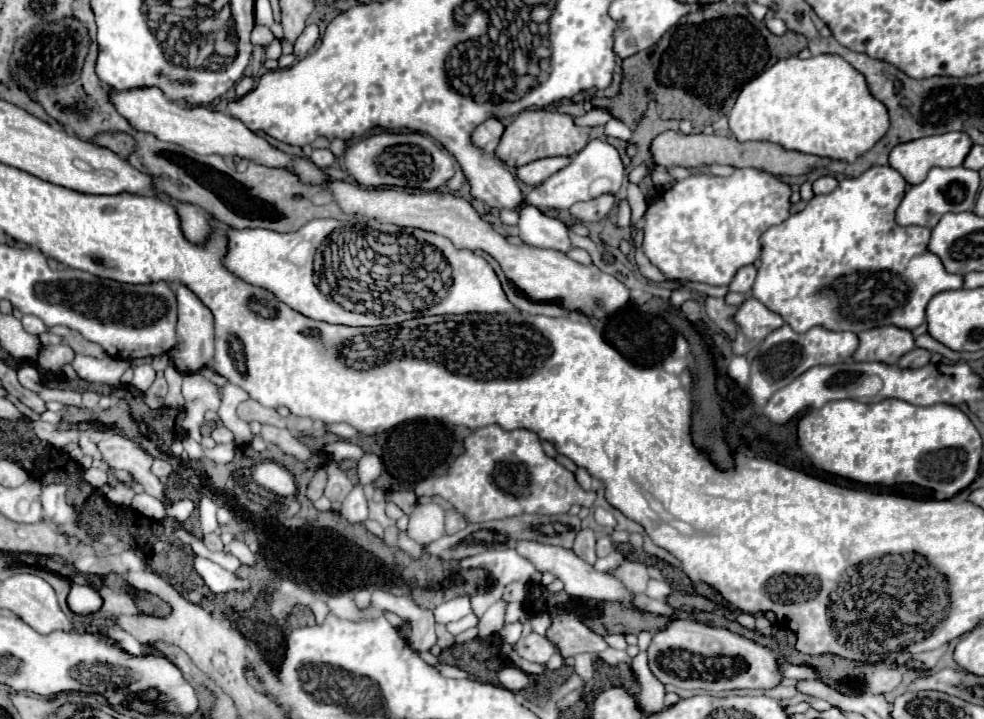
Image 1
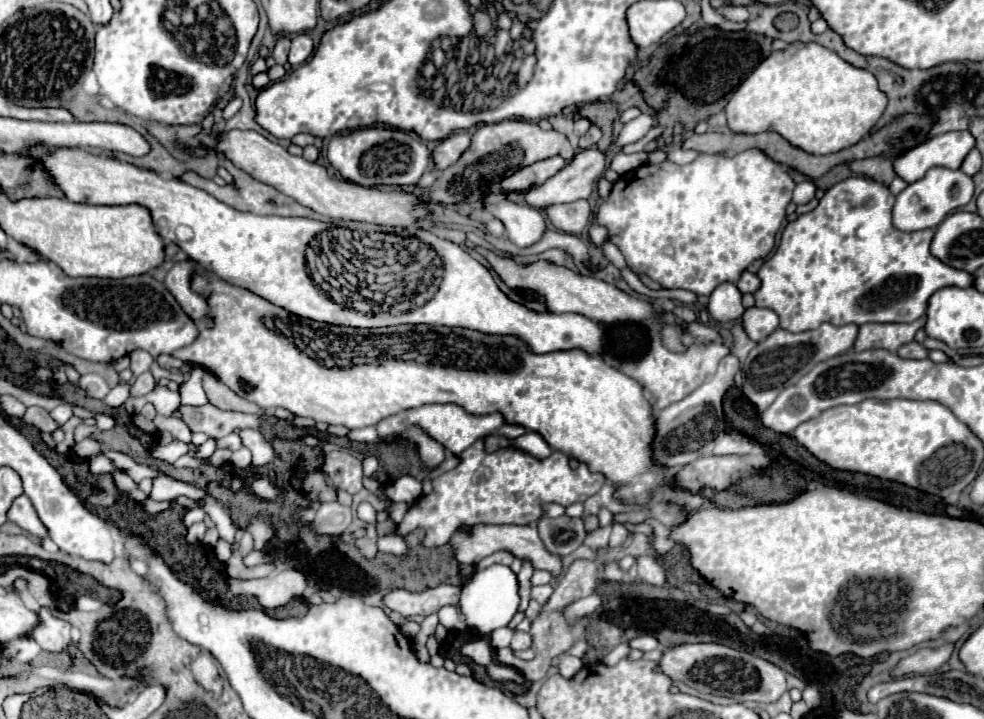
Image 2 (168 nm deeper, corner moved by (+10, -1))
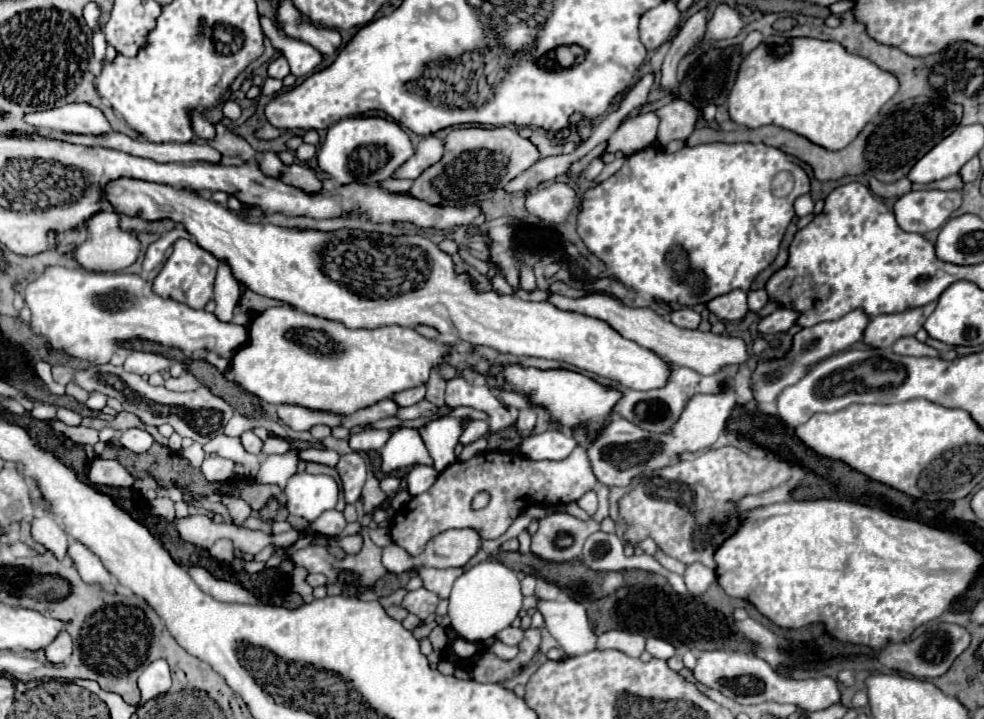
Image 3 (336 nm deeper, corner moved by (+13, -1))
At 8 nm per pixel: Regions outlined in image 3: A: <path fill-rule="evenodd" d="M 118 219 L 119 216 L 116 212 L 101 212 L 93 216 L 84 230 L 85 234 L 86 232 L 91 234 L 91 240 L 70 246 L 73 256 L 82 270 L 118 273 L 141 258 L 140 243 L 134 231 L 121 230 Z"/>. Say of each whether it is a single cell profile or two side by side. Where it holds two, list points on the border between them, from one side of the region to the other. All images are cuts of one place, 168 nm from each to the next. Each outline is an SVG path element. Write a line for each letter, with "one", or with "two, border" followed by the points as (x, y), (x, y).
A: one

